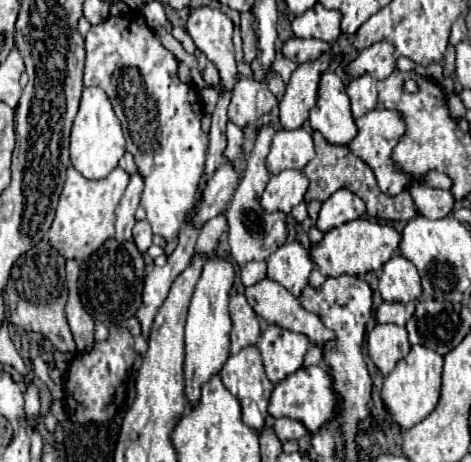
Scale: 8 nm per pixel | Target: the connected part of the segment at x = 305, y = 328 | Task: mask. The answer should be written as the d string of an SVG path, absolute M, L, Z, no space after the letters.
M266 278L266 280L262 280L262 282L258 282L258 284L250 286L250 288L246 288L246 300L250 302L252 310L254 310L260 318L264 318L268 324L276 324L276 326L282 326L282 328L286 328L286 330L294 330L294 332L298 332L298 334L306 334L306 338L308 338L312 344L316 344L320 350L324 350L326 342L332 342L332 340L336 338L336 334L334 334L330 328L324 326L324 322L318 318L318 314L308 312L308 310L298 302L296 296L292 296L282 284L270 280L270 278Z

